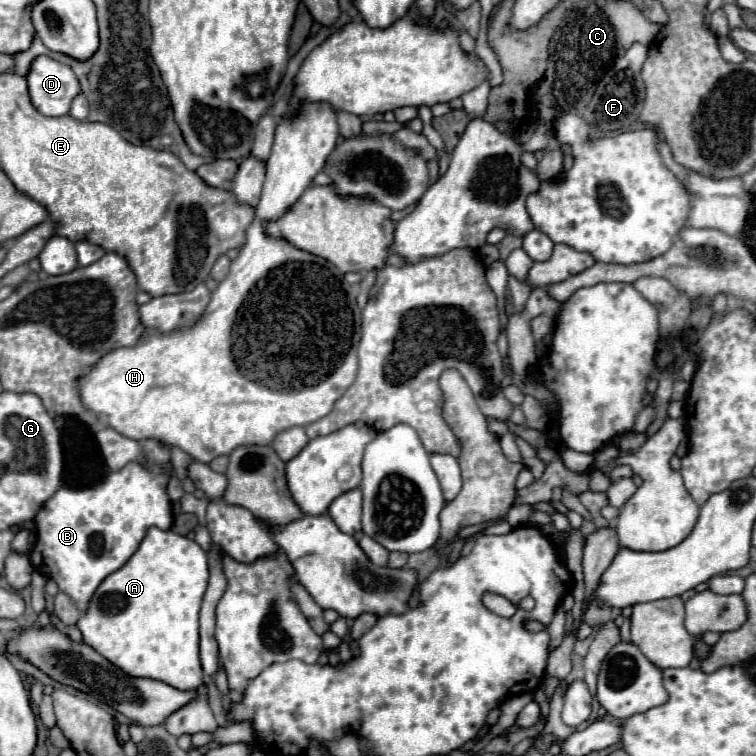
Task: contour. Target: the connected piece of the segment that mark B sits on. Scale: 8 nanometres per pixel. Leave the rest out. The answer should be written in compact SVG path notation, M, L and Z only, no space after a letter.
M146 439L142 455L144 463L130 461L92 489L58 489L36 516L37 540L30 550L30 561L36 571L56 581L80 613L86 613L98 585L132 557L150 527L170 529L174 523L166 493L172 471L170 445Z

